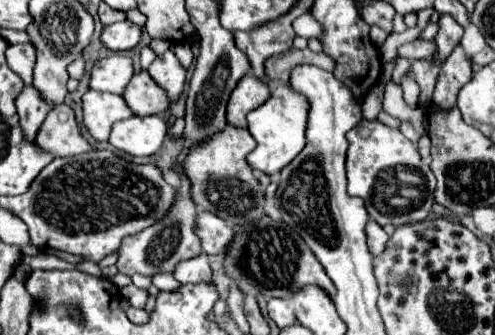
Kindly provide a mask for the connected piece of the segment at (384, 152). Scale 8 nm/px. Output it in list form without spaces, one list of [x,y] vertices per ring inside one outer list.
[[[361,120],[359,126],[355,126],[351,132],[347,132],[347,142],[349,142],[349,150],[347,150],[347,180],[349,180],[349,194],[363,198],[365,200],[365,208],[369,212],[369,216],[379,222],[381,226],[385,224],[393,224],[393,226],[401,226],[407,222],[421,222],[427,218],[427,214],[431,212],[431,204],[433,198],[421,198],[423,202],[415,204],[407,204],[407,206],[393,206],[387,200],[381,200],[381,178],[385,170],[395,168],[395,166],[413,166],[417,170],[423,170],[421,164],[421,156],[417,152],[417,144],[409,142],[399,130],[393,130],[385,124],[381,124],[379,120]]]

